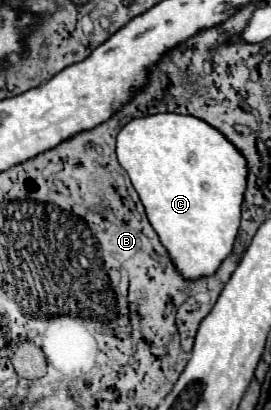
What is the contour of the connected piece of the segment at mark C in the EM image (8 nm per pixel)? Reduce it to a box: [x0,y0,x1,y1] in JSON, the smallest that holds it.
[116,114,248,280]

